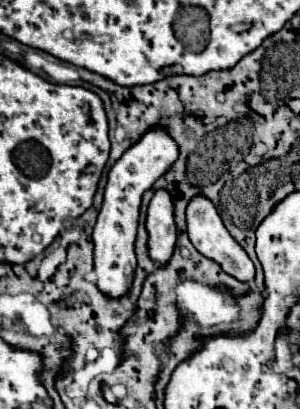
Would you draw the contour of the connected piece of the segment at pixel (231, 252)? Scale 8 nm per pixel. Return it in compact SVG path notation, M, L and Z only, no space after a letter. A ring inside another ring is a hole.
M204 196L192 198L192 202L188 204L188 210L186 210L186 220L188 220L188 236L190 236L190 242L194 244L194 248L202 256L218 262L220 268L226 274L234 276L240 282L252 282L254 280L256 270L254 270L252 260L244 252L244 248L230 236L230 232L226 232L226 226L222 224L220 214L216 212L216 208L212 206L212 202L208 198L204 198Z

